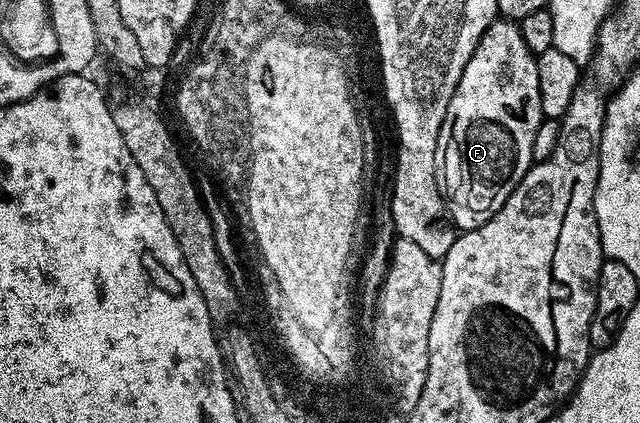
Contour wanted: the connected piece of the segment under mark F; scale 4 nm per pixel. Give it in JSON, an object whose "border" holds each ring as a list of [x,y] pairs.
{"border":[[[496,18],[493,23],[485,30],[483,37],[479,39],[479,45],[473,50],[469,62],[465,62],[465,70],[453,90],[453,98],[449,98],[449,106],[445,110],[445,118],[441,122],[441,134],[437,138],[437,150],[435,151],[435,174],[439,178],[439,193],[443,196],[445,212],[453,221],[456,229],[468,232],[474,228],[481,227],[485,222],[505,206],[509,194],[521,182],[521,178],[529,171],[533,163],[531,155],[533,154],[533,138],[539,129],[539,123],[545,119],[541,110],[541,94],[537,90],[537,57],[525,46],[525,38],[521,38],[521,30],[518,23],[512,22],[506,18]]]}

